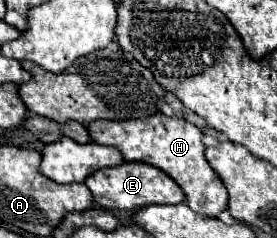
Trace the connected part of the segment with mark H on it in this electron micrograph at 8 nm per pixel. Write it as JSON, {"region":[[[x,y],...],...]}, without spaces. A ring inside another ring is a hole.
{"region":[[[158,113],[146,119],[94,121],[88,125],[88,129],[94,143],[116,147],[124,161],[142,161],[168,173],[182,187],[186,203],[194,213],[216,219],[220,211],[228,209],[228,191],[220,177],[210,169],[206,161],[206,145],[202,143],[202,131],[194,123]]]}

